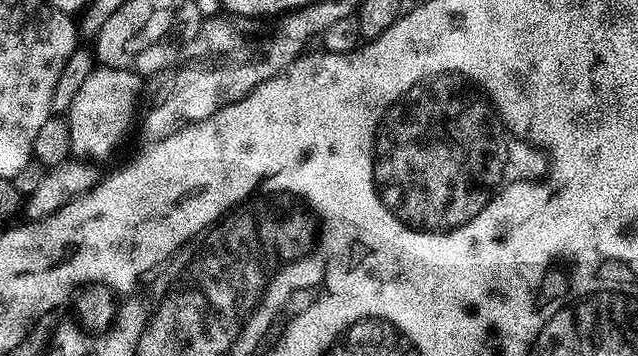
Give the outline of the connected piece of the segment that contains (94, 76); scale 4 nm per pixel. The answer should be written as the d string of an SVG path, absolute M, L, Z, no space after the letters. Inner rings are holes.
M96 66L79 87L66 113L73 153L80 158L108 155L131 126L139 100L141 103L142 77L139 72Z

